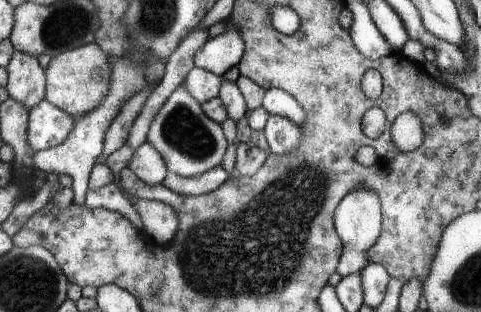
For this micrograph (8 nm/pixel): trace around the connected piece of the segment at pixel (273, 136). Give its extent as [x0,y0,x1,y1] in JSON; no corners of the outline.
[262,115,302,155]

